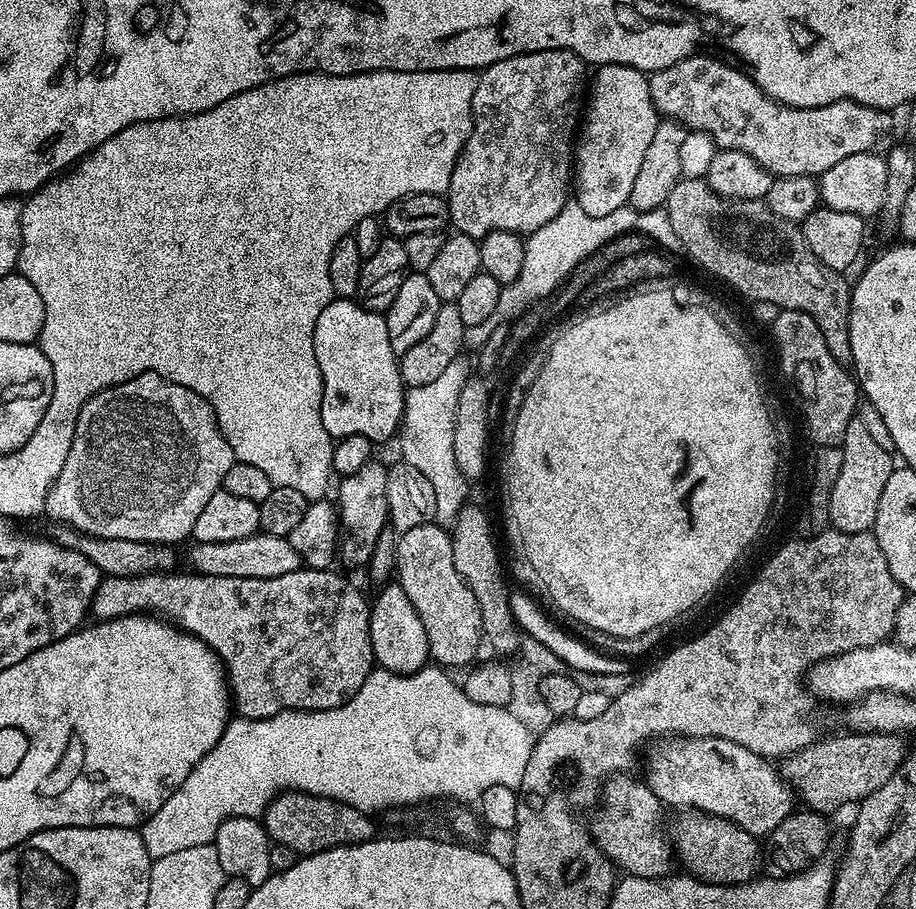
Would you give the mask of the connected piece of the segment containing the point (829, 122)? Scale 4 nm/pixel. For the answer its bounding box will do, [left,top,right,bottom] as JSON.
[648,54,892,178]

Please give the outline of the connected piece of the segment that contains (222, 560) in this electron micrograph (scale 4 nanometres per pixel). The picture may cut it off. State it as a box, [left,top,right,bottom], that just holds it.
[187,531,302,578]

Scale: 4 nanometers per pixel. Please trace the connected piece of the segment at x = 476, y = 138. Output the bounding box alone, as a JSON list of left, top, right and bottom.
[446,48,586,241]

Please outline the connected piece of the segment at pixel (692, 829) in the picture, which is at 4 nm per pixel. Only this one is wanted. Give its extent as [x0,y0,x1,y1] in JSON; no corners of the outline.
[670,810,762,884]

